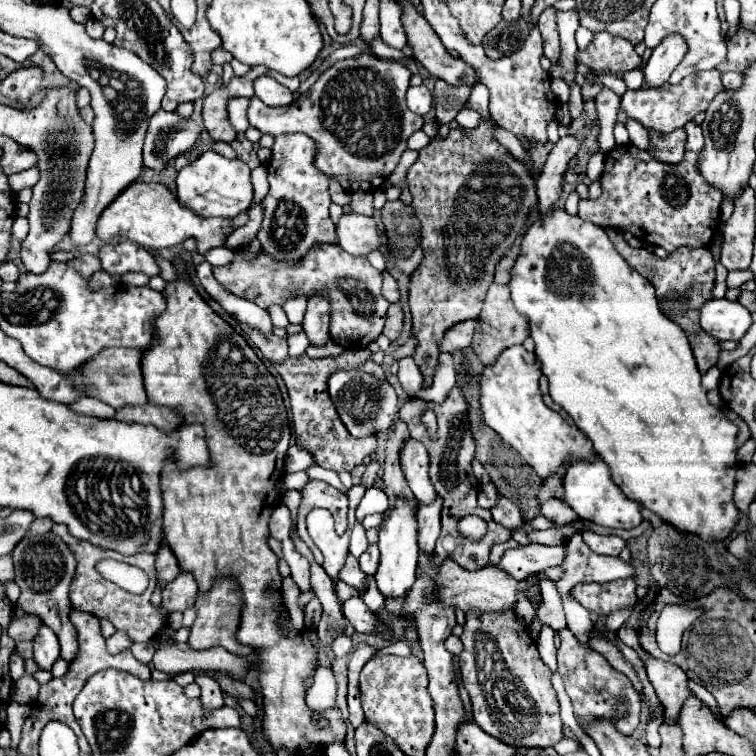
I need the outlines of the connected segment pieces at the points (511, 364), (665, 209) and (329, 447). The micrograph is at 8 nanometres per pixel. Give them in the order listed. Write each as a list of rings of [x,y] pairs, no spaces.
[[[523,346],[505,348],[493,364],[487,364],[479,380],[479,404],[485,418],[485,424],[493,428],[511,448],[515,448],[521,458],[535,468],[541,478],[555,474],[561,462],[569,456],[571,462],[579,458],[593,456],[593,444],[587,440],[581,430],[569,426],[559,412],[545,406],[539,390],[541,368],[533,352],[527,352]]]
[[[689,120],[685,126],[687,142],[685,156],[679,164],[665,164],[651,158],[645,150],[625,144],[617,146],[605,156],[605,172],[601,176],[601,196],[597,200],[579,200],[579,216],[603,228],[631,232],[647,246],[661,246],[675,252],[681,246],[707,248],[719,228],[721,192],[715,192],[695,168],[699,150],[703,148],[701,126]]]
[[[359,348],[359,350],[345,350],[341,356],[331,356],[331,358],[307,358],[297,356],[297,358],[287,358],[283,364],[275,366],[277,372],[283,376],[283,382],[289,392],[291,400],[291,412],[293,412],[293,426],[295,426],[295,442],[309,450],[317,464],[333,470],[333,472],[351,472],[357,464],[361,464],[367,456],[371,456],[377,450],[377,438],[375,436],[365,436],[365,438],[353,438],[347,428],[343,428],[343,422],[339,420],[335,406],[331,404],[331,398],[327,396],[327,376],[335,368],[359,368],[365,372],[371,372],[379,380],[385,380],[383,368],[371,360],[371,350],[369,348]]]

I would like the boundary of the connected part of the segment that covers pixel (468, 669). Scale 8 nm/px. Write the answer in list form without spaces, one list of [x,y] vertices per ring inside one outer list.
[[[467,612],[463,626],[463,652],[459,656],[463,686],[473,702],[473,720],[481,730],[505,744],[547,748],[561,738],[557,694],[551,686],[551,670],[539,656],[529,630],[517,622],[515,612]]]

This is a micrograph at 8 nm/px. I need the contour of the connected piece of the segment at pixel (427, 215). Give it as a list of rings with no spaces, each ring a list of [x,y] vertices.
[[[493,118],[479,122],[477,128],[451,128],[445,138],[439,134],[419,150],[417,162],[407,170],[407,184],[413,196],[413,210],[421,222],[421,248],[423,260],[411,274],[409,282],[409,306],[413,314],[413,338],[417,340],[413,360],[423,374],[423,388],[431,388],[433,374],[439,362],[439,346],[449,328],[463,320],[475,320],[481,314],[485,294],[493,282],[497,262],[517,240],[525,228],[529,212],[539,206],[537,180],[527,166],[511,156],[511,152],[495,140],[499,126]]]

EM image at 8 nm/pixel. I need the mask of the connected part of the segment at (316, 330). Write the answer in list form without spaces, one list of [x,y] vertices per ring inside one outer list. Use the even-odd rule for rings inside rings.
[[[315,294],[309,298],[301,326],[311,346],[325,346],[329,342],[329,302],[325,294]]]

